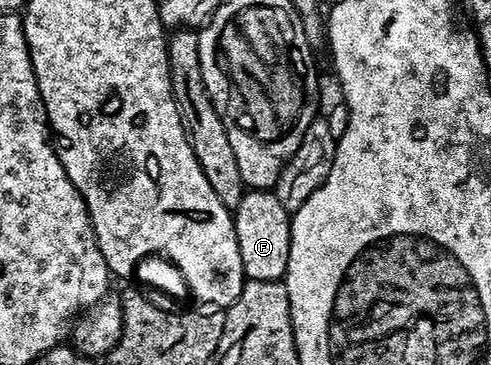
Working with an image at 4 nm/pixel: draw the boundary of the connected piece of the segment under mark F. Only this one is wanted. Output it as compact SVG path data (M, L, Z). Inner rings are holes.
M271 190L244 191L241 202L233 209L237 246L241 250L241 266L247 280L283 280L289 266L292 213L281 206Z

